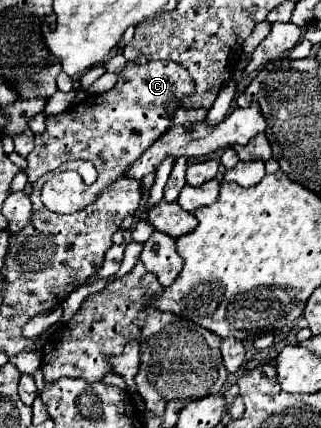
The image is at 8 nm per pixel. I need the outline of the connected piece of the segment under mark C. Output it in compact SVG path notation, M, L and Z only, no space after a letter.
M128 61L118 73L118 83L114 89L100 95L86 95L66 111L46 119L44 133L36 135L36 145L26 157L28 165L24 173L28 175L28 183L36 183L42 175L60 167L60 163L72 159L92 161L98 169L98 179L92 185L84 185L84 195L76 195L76 201L72 201L64 213L76 213L88 207L104 187L124 177L124 169L166 133L180 99L190 93L192 79L188 79L188 73L178 63Z

